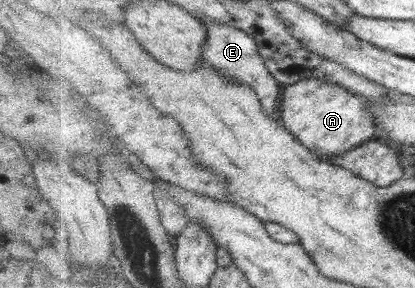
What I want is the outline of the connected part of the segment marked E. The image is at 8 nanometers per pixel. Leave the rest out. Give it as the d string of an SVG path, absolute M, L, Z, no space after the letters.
M204 23L208 30L207 43L203 45L203 60L228 79L234 79L243 84L251 85L259 94L267 114L276 111L276 103L282 97L284 86L272 76L267 68L257 41L244 30L226 24Z

